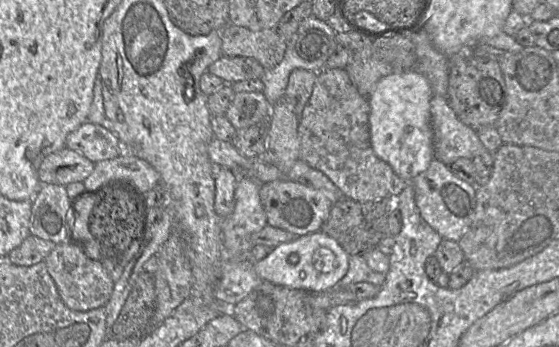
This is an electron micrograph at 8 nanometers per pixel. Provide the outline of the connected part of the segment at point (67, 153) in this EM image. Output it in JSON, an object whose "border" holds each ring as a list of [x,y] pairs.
{"border":[[[67,147],[49,154],[39,168],[41,184],[67,186],[72,182],[83,182],[91,175],[95,163],[79,152]]]}

